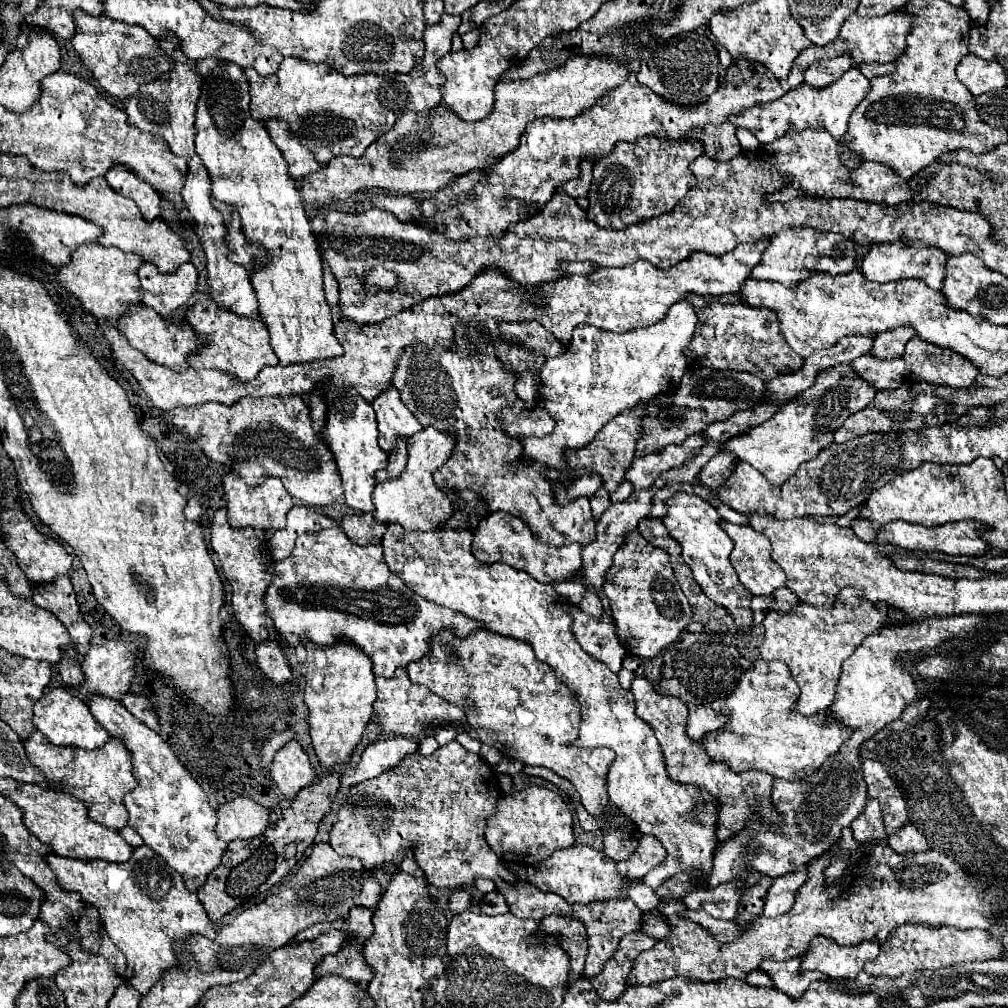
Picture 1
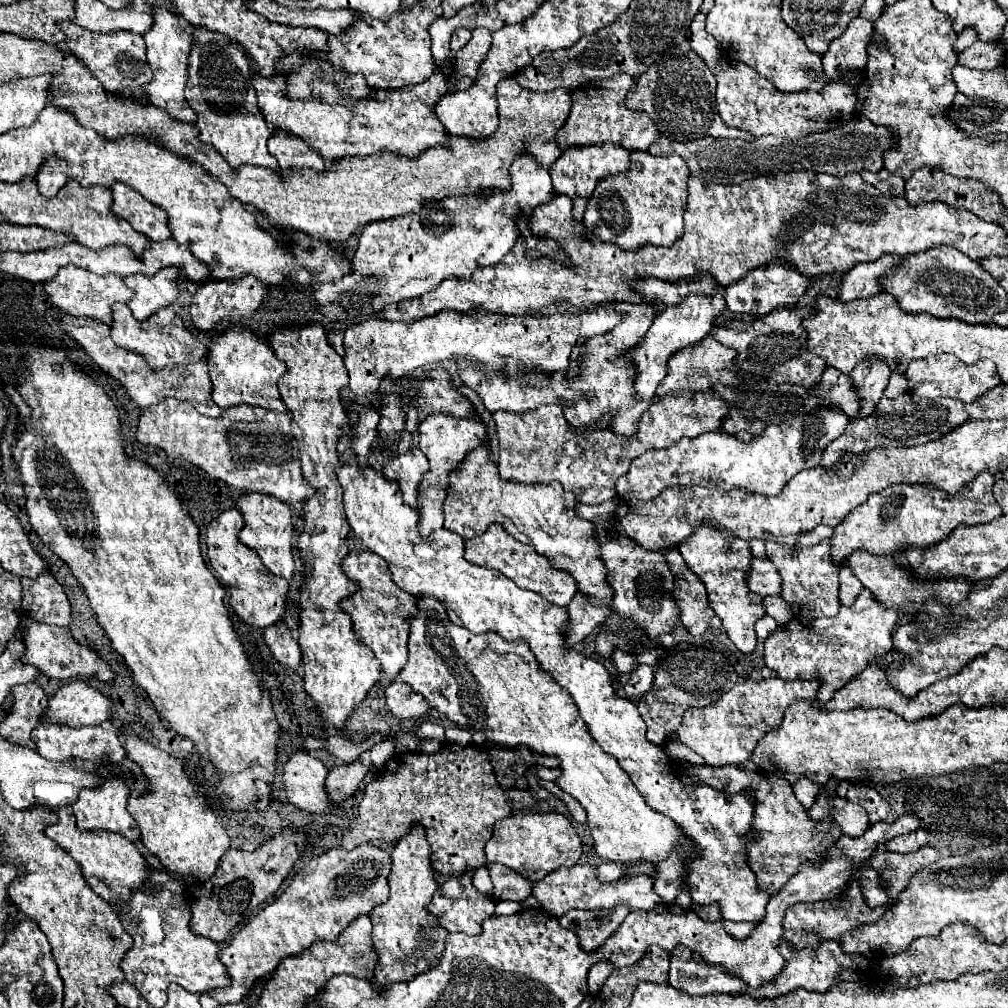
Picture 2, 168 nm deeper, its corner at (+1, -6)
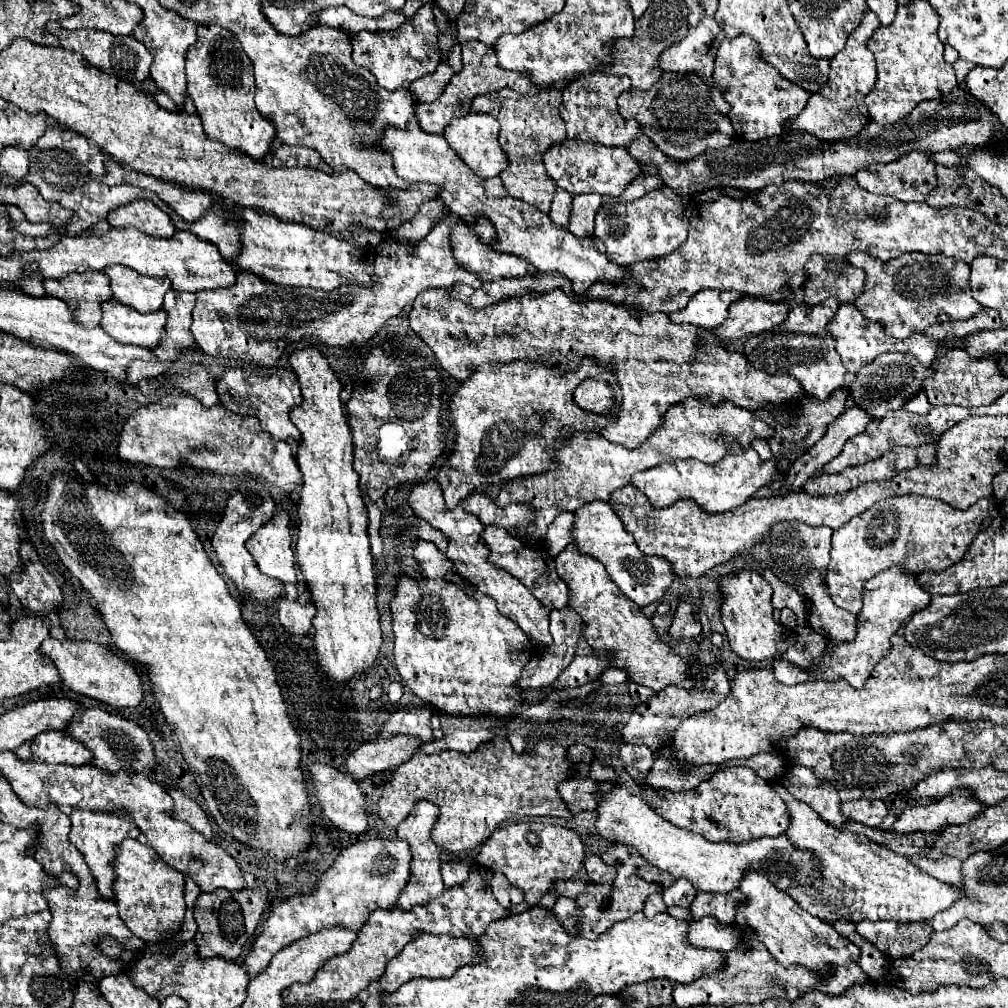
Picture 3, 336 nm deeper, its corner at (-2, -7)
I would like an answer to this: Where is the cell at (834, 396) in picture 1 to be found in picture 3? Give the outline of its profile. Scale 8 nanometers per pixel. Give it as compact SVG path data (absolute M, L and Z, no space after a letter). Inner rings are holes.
M748 447L742 451L728 451L712 465L702 461L664 461L664 465L656 465L656 469L646 469L632 475L632 483L648 497L654 507L668 507L678 499L692 497L704 511L724 513L744 505L756 491L770 487L778 473L776 457L764 461L752 447Z

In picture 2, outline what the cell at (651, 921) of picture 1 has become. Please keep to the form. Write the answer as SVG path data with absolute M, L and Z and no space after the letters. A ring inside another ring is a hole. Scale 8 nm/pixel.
M677 948L677 956L671 960L669 970L669 984L677 990L687 992L689 996L703 996L703 994L733 994L747 990L745 982L735 980L733 976L721 972L719 968L699 964L691 958L687 948Z

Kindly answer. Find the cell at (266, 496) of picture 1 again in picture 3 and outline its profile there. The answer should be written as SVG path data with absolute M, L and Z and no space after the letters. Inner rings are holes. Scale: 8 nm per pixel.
M276 511L248 541L246 549L256 559L260 571L284 583L296 583L294 551L290 539L290 519L286 511Z

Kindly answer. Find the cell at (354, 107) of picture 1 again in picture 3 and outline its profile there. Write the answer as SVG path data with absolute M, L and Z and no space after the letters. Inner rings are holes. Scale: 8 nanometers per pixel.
M412 117L408 121L408 129L384 129L384 137L376 143L380 149L392 155L394 159L394 169L396 173L408 181L426 181L440 185L442 191L442 201L450 205L452 213L462 217L466 223L474 223L476 215L486 215L496 231L498 231L498 241L492 245L492 249L500 253L512 253L530 265L534 265L538 271L560 271L564 273L570 281L576 293L586 291L592 283L596 281L610 281L616 283L620 277L624 277L624 269L606 257L604 243L596 237L574 237L570 231L564 231L556 227L546 213L540 209L514 199L508 195L504 189L504 183L500 177L490 177L490 179L480 179L456 157L452 147L448 147L448 141L442 135L432 135L424 133L418 125L418 119Z

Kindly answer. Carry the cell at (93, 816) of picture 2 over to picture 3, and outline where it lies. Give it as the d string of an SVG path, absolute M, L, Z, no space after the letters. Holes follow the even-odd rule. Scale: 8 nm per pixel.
M74 811L70 815L72 821L72 831L70 831L70 843L84 855L84 861L88 863L98 891L102 897L112 899L112 881L114 881L114 873L112 873L112 857L114 857L114 849L116 845L120 845L120 841L132 837L136 839L140 829L136 829L136 825L132 825L132 821L128 821L128 817L112 817L112 813L88 813L88 811Z

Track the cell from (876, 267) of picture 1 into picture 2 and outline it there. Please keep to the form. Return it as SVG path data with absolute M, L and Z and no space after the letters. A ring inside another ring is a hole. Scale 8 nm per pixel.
M881 256L881 260L875 260L873 264L857 264L853 270L849 270L843 276L843 282L837 292L837 300L849 302L855 298L869 298L879 292L877 288L877 276L885 272L885 268L893 268L893 264L899 264L901 256Z

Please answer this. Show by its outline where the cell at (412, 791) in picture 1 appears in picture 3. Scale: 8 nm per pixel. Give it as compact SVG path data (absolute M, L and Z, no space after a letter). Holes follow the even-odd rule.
M504 737L486 741L472 753L460 753L452 749L442 751L440 755L414 753L412 759L396 767L392 779L384 785L382 797L378 799L378 817L390 819L396 825L408 817L420 799L430 801L440 809L440 817L432 829L432 841L448 853L466 853L476 849L492 831L496 831L504 821L512 817L570 817L566 803L556 791L556 785L568 777L568 771L570 763L566 759L566 747L548 741L536 743L532 751L522 755L514 753Z

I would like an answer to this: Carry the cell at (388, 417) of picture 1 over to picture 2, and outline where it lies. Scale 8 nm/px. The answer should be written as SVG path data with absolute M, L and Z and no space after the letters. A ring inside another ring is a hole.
M411 448L403 456L399 456L399 454L393 456L383 472L385 472L387 480L399 484L405 504L409 504L413 510L417 510L419 484L421 484L423 476L429 472L425 454L419 448Z

